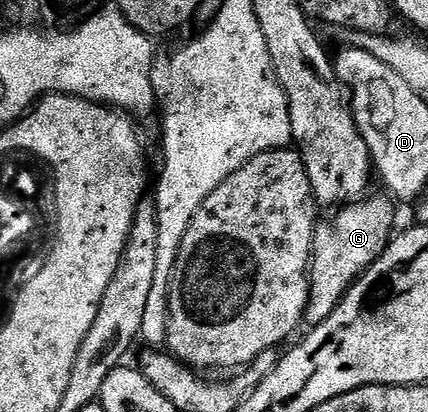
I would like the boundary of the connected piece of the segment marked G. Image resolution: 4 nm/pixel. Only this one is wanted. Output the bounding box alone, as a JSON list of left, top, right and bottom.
[308,194,396,324]

